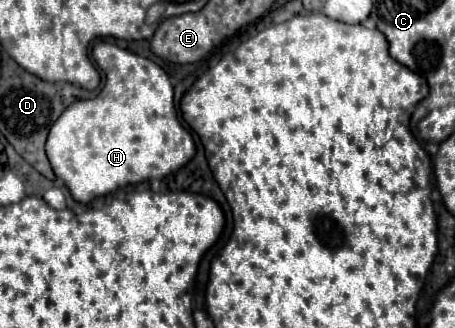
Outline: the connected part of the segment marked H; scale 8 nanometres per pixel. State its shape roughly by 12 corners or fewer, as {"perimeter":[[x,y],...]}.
{"perimeter":[[109,42],[107,76],[45,146],[77,202],[195,156],[161,66]]}

